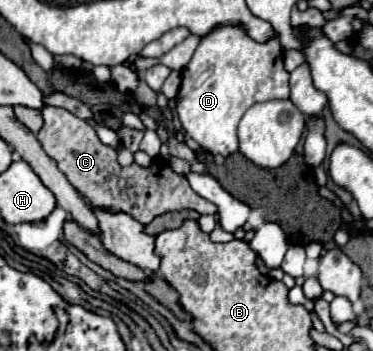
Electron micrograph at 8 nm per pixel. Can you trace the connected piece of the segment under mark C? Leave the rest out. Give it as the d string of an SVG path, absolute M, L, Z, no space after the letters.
M44 107L42 117L44 125L36 133L36 139L40 141L48 157L58 163L58 169L68 177L76 191L94 207L124 211L142 225L150 223L162 213L180 209L194 209L198 213L210 215L216 213L216 205L194 193L186 177L174 173L168 163L154 163L146 169L136 163L132 163L130 167L120 167L116 161L116 149L104 145L98 139L90 121L84 121L62 107Z

